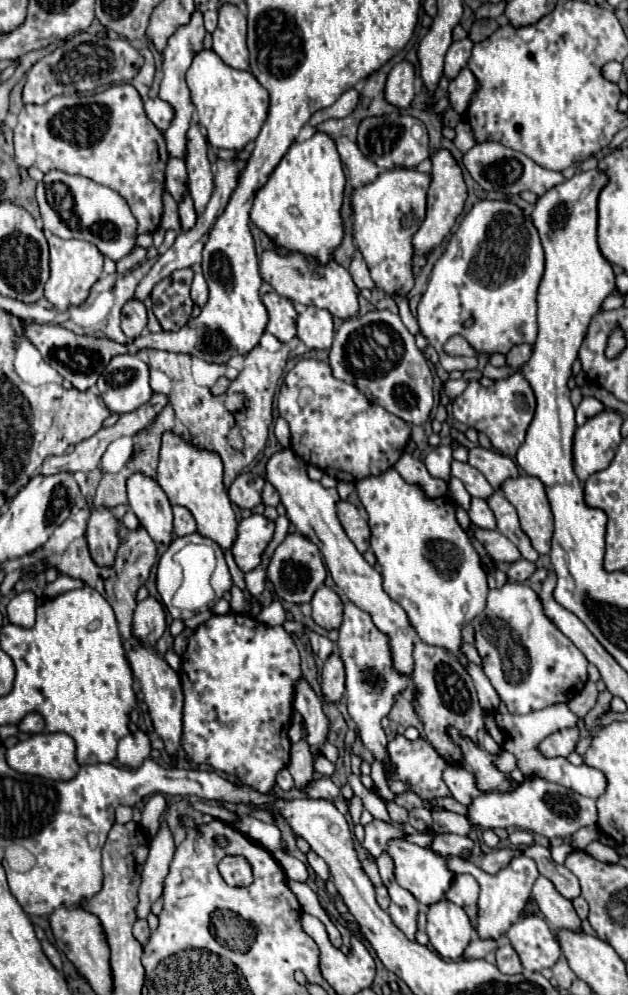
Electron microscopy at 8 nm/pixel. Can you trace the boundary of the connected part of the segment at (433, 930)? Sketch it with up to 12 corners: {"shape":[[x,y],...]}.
{"shape":[[448,899],[428,905],[428,939],[460,959],[474,927]]}

